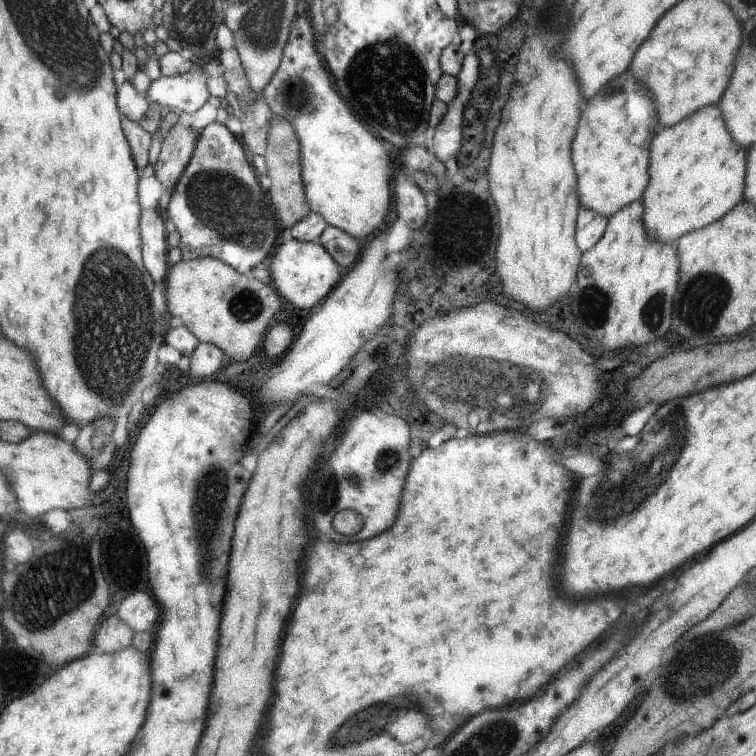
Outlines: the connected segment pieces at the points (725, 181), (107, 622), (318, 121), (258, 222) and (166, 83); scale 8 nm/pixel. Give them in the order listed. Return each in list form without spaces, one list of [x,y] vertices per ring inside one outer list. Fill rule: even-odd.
[[[718,106],[700,108],[680,124],[657,131],[650,151],[649,184],[642,198],[646,232],[660,242],[676,244],[682,235],[704,228],[732,210],[742,200],[746,150],[726,130]]]
[[[112,612],[103,620],[94,637],[97,652],[120,652],[123,648],[132,645],[135,630],[132,630],[117,614]]]
[[[296,16],[291,24],[289,37],[285,44],[280,66],[270,82],[264,87],[262,100],[271,108],[274,115],[290,121],[297,131],[301,143],[301,176],[304,178],[305,193],[310,208],[324,217],[332,225],[357,238],[366,238],[374,232],[384,216],[388,214],[392,192],[390,192],[390,156],[386,152],[384,139],[376,138],[344,104],[344,100],[334,88],[328,70],[318,54],[314,30],[306,18]]]
[[[210,123],[201,129],[193,158],[189,160],[189,166],[182,173],[176,190],[171,192],[171,201],[167,208],[168,217],[174,222],[181,236],[179,247],[183,258],[190,260],[214,257],[238,272],[248,274],[248,270],[252,270],[258,262],[263,262],[268,256],[278,236],[278,224],[274,220],[272,208],[268,206],[268,202],[264,202],[266,195],[256,180],[254,168],[246,160],[246,154],[238,138],[222,123]]]
[[[200,68],[185,72],[176,76],[164,76],[160,75],[156,80],[153,80],[145,95],[149,98],[150,102],[159,104],[164,113],[172,110],[173,112],[190,113],[200,110],[204,104],[206,104],[211,97],[206,86],[206,78],[208,75]]]

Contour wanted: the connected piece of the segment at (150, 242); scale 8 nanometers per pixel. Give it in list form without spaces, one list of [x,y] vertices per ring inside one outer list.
[[[143,209],[140,220],[141,248],[144,250],[144,264],[156,282],[165,280],[170,267],[167,261],[169,245],[167,232],[164,229],[165,219],[157,210]]]

